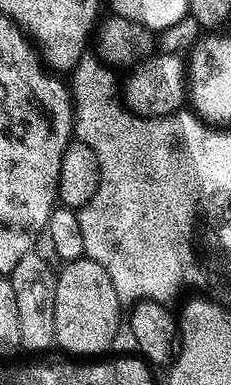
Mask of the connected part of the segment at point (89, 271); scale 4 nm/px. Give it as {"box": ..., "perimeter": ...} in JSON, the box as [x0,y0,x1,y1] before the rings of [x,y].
{"box":[54,258,123,356],"perimeter":[[[80,258],[74,262],[64,263],[56,271],[57,283],[55,284],[55,336],[54,343],[62,346],[69,356],[101,356],[105,349],[117,338],[117,329],[123,326],[123,304],[115,292],[115,284],[111,284],[111,276],[99,264],[90,258]]]}

